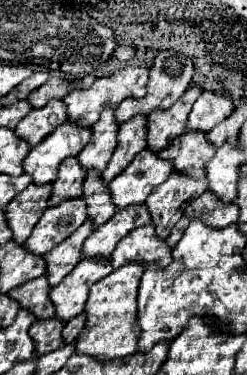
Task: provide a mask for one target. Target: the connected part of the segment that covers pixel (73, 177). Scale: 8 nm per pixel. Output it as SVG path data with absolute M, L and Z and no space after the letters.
M65 158L59 166L57 180L53 182L49 206L57 206L67 198L81 196L85 174L87 174L87 170L83 170L83 166L81 166L81 162L77 162L77 158Z

